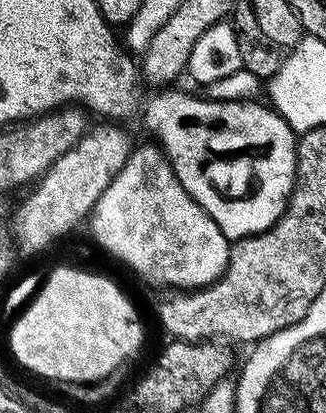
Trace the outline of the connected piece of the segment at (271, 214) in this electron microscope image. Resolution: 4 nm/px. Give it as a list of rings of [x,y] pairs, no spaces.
[[[160,88],[148,97],[142,116],[145,128],[160,137],[159,147],[188,194],[207,210],[230,242],[256,236],[276,224],[284,213],[296,180],[297,135],[279,112],[259,101],[209,100],[175,88]]]

